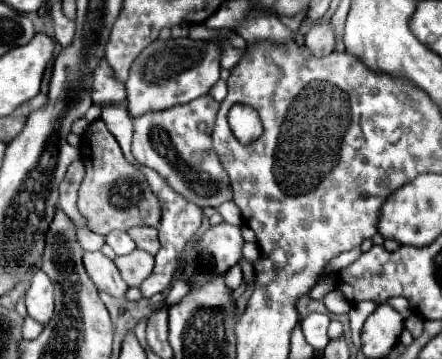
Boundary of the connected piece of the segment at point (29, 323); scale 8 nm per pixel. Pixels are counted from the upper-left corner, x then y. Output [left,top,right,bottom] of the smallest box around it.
[23,317,43,339]

